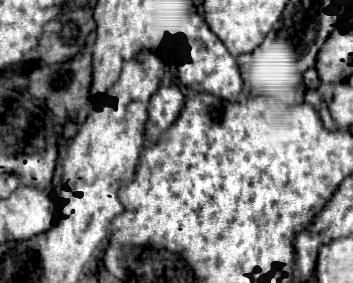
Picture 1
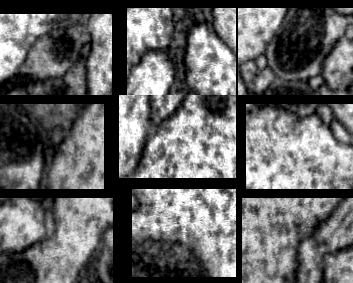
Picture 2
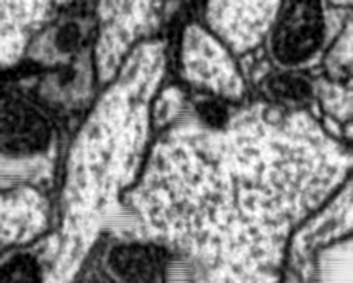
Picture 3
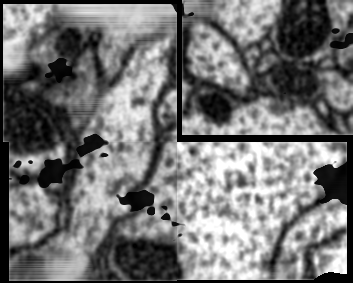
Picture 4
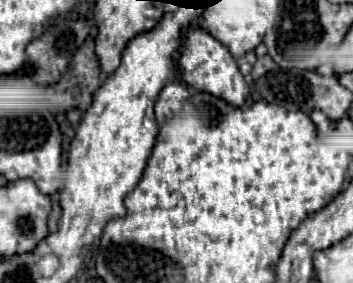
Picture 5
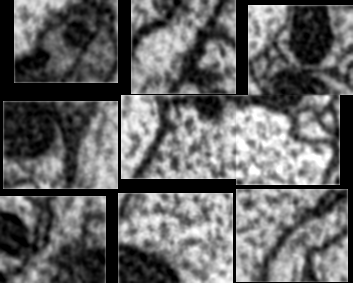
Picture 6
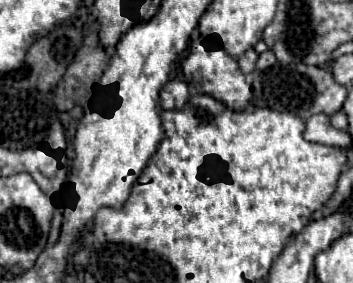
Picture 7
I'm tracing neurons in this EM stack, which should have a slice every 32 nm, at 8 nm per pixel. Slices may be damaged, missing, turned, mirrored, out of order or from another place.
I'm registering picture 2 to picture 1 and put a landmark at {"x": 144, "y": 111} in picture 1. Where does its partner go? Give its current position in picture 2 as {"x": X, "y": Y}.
{"x": 145, "y": 100}

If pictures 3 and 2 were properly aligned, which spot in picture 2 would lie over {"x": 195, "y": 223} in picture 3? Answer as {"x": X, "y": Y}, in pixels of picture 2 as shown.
{"x": 209, "y": 217}

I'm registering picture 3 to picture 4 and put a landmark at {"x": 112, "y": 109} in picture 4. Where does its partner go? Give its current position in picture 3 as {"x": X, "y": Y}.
{"x": 110, "y": 106}

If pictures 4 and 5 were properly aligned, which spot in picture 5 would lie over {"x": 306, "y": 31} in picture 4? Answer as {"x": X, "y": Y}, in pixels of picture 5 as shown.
{"x": 301, "y": 38}

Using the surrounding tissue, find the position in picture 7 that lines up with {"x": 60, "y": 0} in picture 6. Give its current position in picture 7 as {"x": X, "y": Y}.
{"x": 46, "y": 12}

